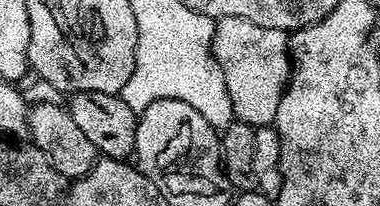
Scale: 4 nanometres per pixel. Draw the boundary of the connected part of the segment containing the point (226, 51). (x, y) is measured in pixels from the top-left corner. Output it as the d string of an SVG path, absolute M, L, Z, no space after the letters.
M225 17L214 24L213 58L223 73L224 84L232 99L234 118L245 124L251 124L255 129L270 126L277 117L279 101L289 81L292 71L292 58L289 53L288 32L277 29L267 29L237 17Z

